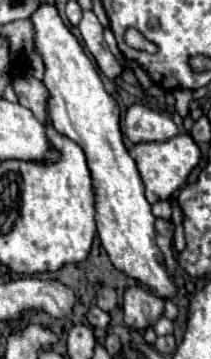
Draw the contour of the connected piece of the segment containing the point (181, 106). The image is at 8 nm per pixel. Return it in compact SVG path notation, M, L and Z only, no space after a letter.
M174 89L172 91L174 97L176 97L176 111L186 117L188 115L188 105L192 101L192 91L190 89Z

